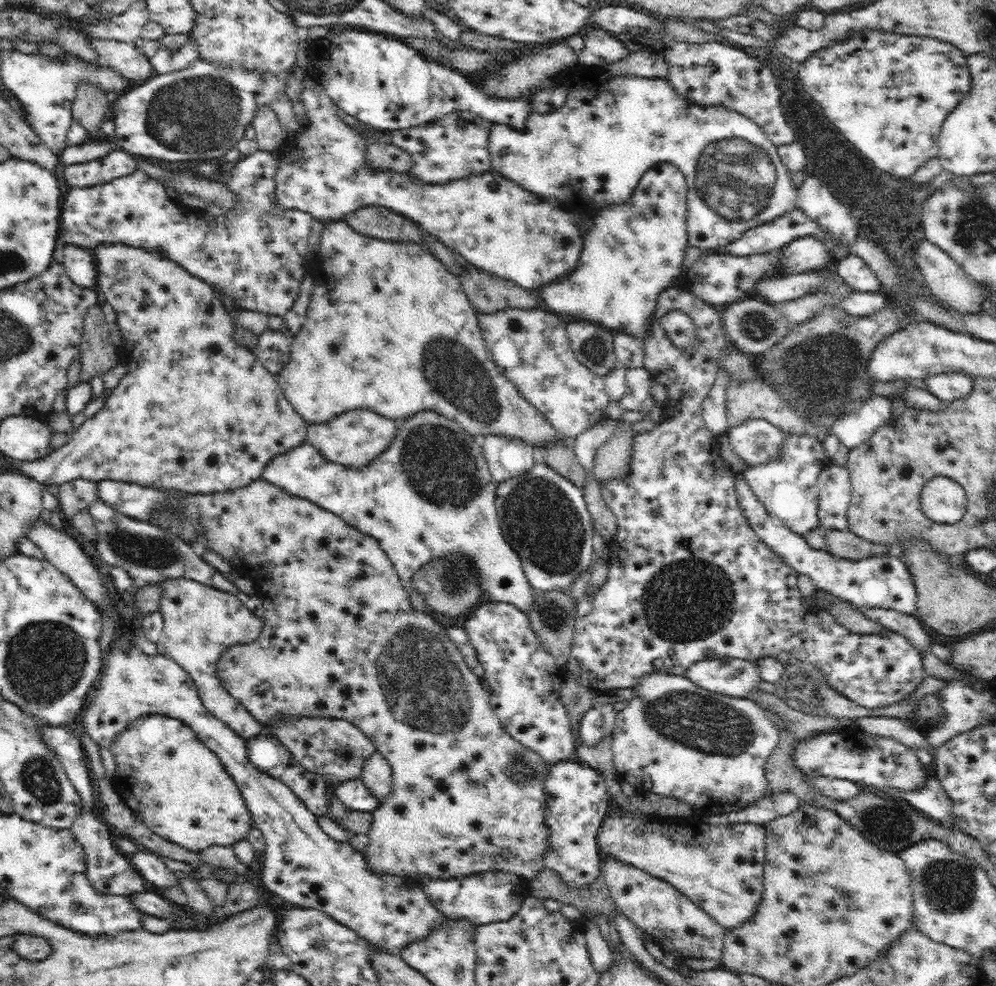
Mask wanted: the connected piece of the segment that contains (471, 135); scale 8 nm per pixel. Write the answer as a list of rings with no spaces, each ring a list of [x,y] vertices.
[[[454,110],[442,117],[421,126],[389,132],[387,140],[412,155],[413,165],[408,172],[411,178],[444,184],[489,171],[492,166],[488,144],[493,123],[469,110]]]

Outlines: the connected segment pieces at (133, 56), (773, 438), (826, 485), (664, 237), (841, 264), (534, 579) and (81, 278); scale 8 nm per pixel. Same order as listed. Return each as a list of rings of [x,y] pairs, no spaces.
[[[89,35],[88,41],[104,62],[114,67],[116,72],[124,75],[128,80],[146,81],[154,75],[151,59],[136,47],[134,41],[102,40]]]
[[[759,418],[748,419],[738,426],[728,428],[726,435],[734,453],[750,466],[760,466],[780,458],[788,432]]]
[[[828,464],[821,470],[816,486],[819,492],[819,525],[826,529],[848,529],[847,508],[852,485],[847,466]]]
[[[656,164],[654,168],[650,168],[644,178],[640,180],[638,188],[634,190],[630,202],[624,202],[624,204],[610,204],[610,206],[604,206],[600,210],[596,210],[594,214],[586,215],[586,219],[590,219],[590,230],[586,234],[582,234],[583,238],[583,248],[578,258],[578,264],[576,268],[572,270],[564,278],[558,278],[550,284],[541,287],[541,302],[543,308],[546,310],[557,313],[557,314],[568,314],[574,316],[576,320],[589,321],[590,323],[600,323],[604,327],[609,328],[612,332],[617,333],[626,333],[636,337],[636,339],[644,339],[647,331],[649,330],[648,326],[651,324],[651,320],[654,315],[654,310],[656,310],[656,302],[658,301],[658,294],[663,292],[664,289],[667,289],[671,286],[672,280],[676,278],[682,271],[682,260],[684,260],[684,254],[686,247],[689,245],[688,240],[688,231],[686,228],[687,225],[687,192],[686,192],[686,180],[684,180],[684,175],[681,170],[678,170],[676,166],[672,164]]]
[[[854,253],[846,258],[836,261],[837,274],[840,275],[848,286],[856,291],[877,293],[881,288],[880,279],[872,271],[868,263]]]
[[[536,464],[527,473],[497,483],[495,507],[502,534],[520,557],[533,589],[569,592],[572,582],[592,566],[593,520],[586,509],[583,489],[550,466]]]
[[[66,244],[63,257],[64,268],[74,283],[84,288],[96,286],[97,264],[92,250]]]

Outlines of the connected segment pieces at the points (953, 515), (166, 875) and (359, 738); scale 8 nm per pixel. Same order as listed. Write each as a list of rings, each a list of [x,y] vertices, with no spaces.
[[[935,476],[924,483],[921,492],[921,512],[928,519],[952,525],[967,511],[966,491],[948,476]]]
[[[140,847],[139,852],[131,854],[129,860],[134,869],[146,880],[152,882],[154,886],[160,888],[173,888],[179,884],[172,870],[168,870],[162,858],[150,850]]]
[[[284,717],[274,723],[269,732],[289,748],[294,760],[304,768],[337,784],[358,778],[365,762],[377,750],[375,744],[355,724],[346,719]]]

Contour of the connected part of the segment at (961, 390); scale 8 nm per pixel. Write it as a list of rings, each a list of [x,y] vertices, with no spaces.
[[[942,372],[932,375],[925,379],[924,388],[943,403],[967,398],[973,390],[973,379],[963,372]]]

